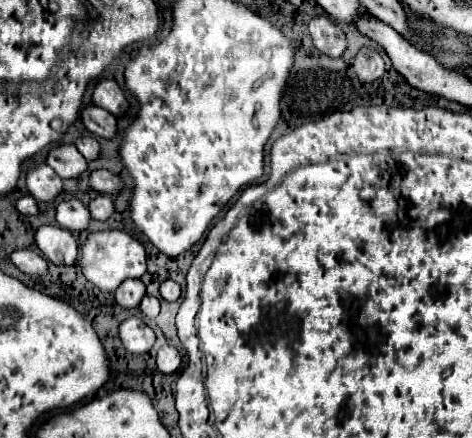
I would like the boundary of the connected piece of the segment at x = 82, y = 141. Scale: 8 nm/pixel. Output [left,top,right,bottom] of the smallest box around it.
[75,136,101,162]

